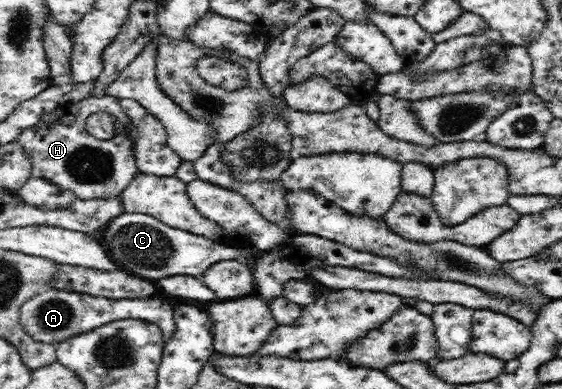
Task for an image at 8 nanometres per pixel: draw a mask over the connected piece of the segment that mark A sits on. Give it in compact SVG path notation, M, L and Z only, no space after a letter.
M45 288L42 293L35 294L24 302L19 310L19 323L30 335L32 340L52 344L61 344L69 338L100 328L110 322L121 321L126 318L151 322L161 332L163 346L166 347L176 332L174 306L156 294L140 296L140 298L98 298L90 294L78 294L74 291Z

